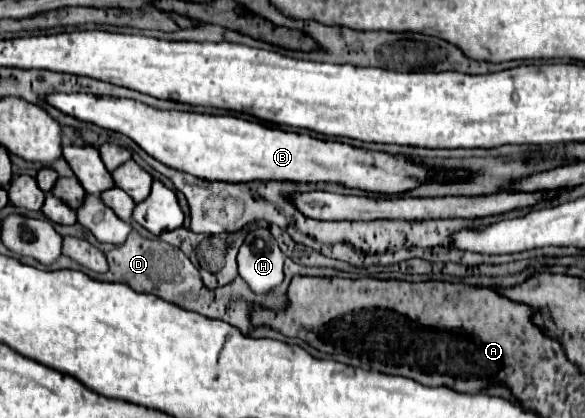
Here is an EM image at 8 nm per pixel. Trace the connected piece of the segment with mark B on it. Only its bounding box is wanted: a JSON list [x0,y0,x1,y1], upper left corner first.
[44,93,436,193]

